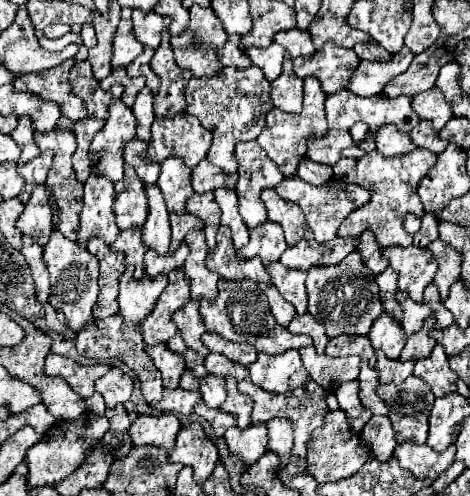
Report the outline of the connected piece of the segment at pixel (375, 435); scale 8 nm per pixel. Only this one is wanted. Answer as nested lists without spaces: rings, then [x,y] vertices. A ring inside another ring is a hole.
[[[371,417],[369,423],[361,431],[361,447],[369,449],[369,457],[377,461],[387,461],[397,447],[393,437],[393,427],[387,417]]]

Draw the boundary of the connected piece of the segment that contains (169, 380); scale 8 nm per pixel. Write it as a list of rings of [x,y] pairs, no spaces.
[[[157,345],[157,347],[145,347],[147,355],[153,359],[155,367],[163,375],[163,387],[165,389],[177,389],[181,373],[185,371],[185,361],[167,349],[167,345]]]

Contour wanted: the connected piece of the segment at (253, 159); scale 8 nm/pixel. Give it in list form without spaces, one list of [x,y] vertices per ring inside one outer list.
[[[245,141],[235,147],[235,157],[239,163],[237,175],[237,197],[239,215],[249,229],[267,221],[267,211],[261,201],[263,189],[273,189],[283,181],[279,167],[265,155],[265,149],[257,141]]]

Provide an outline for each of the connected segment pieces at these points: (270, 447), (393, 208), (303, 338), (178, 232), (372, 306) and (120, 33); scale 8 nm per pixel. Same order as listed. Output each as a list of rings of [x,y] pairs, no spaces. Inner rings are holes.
[[[271,419],[267,423],[269,431],[269,441],[267,441],[267,451],[275,453],[281,463],[279,467],[285,467],[291,457],[291,447],[293,447],[293,431],[289,431],[289,423],[285,419]]]
[[[415,149],[409,155],[401,155],[399,159],[385,157],[379,151],[367,153],[361,159],[355,159],[355,157],[341,159],[341,163],[333,166],[334,178],[340,179],[341,177],[341,181],[345,183],[361,185],[363,189],[371,193],[371,201],[365,207],[353,211],[353,215],[349,215],[341,223],[339,227],[341,235],[345,235],[345,239],[357,239],[363,231],[371,231],[381,249],[391,247],[391,245],[401,245],[401,247],[411,245],[413,237],[403,231],[403,219],[407,213],[415,213],[415,209],[421,209],[423,213],[421,199],[417,195],[417,185],[421,177],[433,167],[435,159],[437,155],[425,149]]]
[[[273,327],[273,331],[267,337],[259,337],[255,343],[257,353],[269,353],[279,355],[289,349],[301,349],[305,345],[311,345],[311,339],[307,335],[293,335],[285,327]]]
[[[185,211],[185,215],[173,215],[169,213],[169,221],[171,221],[171,247],[169,247],[169,255],[173,255],[173,251],[179,249],[179,245],[183,243],[185,235],[191,229],[203,229],[205,223],[201,223],[201,219],[193,219],[193,215],[189,215]]]
[[[349,253],[339,265],[309,269],[305,287],[309,293],[309,313],[327,329],[327,337],[367,335],[371,323],[383,313],[375,277],[357,253]]]
[[[123,7],[121,9],[121,23],[115,31],[113,37],[113,67],[127,67],[135,57],[143,53],[143,45],[135,39],[133,35],[133,25],[131,25],[131,9]]]

